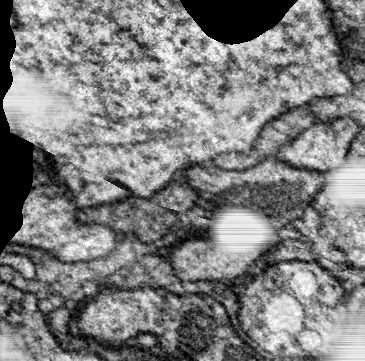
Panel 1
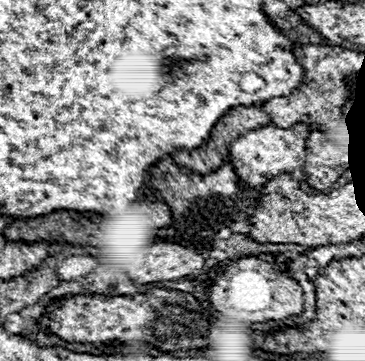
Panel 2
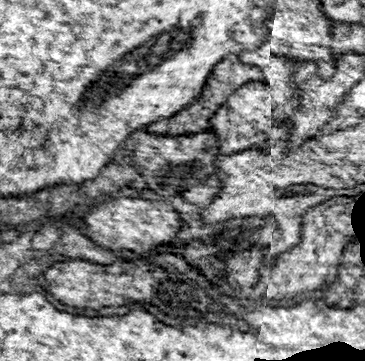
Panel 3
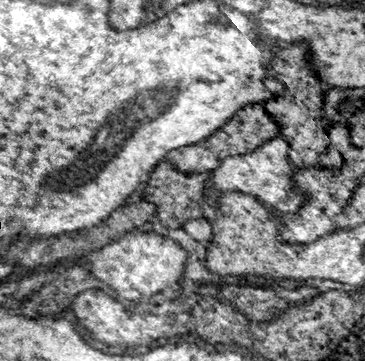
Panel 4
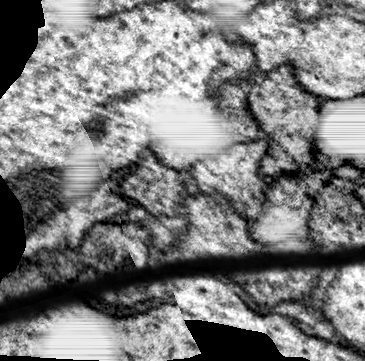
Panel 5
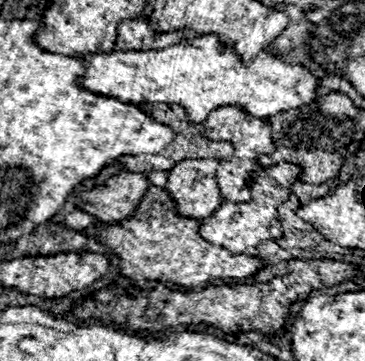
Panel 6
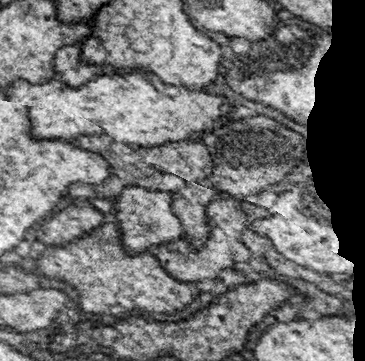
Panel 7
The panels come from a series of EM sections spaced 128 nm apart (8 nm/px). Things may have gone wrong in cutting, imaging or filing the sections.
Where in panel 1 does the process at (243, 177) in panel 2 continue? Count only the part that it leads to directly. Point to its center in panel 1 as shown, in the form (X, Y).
(321, 148)

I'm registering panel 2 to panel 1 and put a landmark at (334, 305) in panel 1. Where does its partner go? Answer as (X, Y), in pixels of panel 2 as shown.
(294, 270)

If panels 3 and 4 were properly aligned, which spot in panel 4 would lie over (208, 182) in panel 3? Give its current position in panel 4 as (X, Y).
(230, 213)

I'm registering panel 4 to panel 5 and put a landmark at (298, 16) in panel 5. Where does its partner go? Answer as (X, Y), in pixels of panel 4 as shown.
(280, 13)

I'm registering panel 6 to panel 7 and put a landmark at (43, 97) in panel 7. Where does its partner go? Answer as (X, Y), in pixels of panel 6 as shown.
(95, 73)

